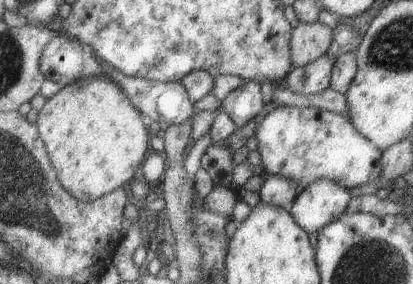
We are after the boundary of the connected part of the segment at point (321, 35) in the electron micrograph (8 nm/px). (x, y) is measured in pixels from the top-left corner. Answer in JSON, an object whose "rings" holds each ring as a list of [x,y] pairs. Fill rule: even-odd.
{"rings":[[[299,22],[290,33],[291,64],[304,66],[325,54],[331,43],[331,30],[319,22]]]}

